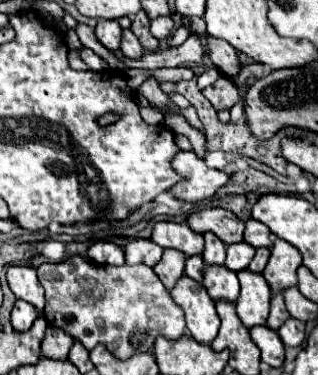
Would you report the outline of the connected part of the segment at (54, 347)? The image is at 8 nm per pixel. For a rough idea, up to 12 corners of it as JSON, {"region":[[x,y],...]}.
{"region":[[49,325],[41,351],[51,359],[65,359],[73,337]]}

